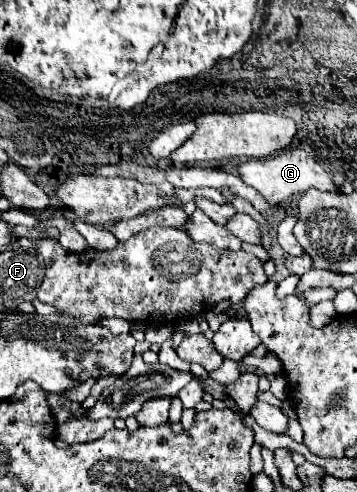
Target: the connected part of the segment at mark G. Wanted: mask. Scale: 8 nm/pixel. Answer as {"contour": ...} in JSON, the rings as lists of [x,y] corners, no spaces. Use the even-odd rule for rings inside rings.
{"contour":[[[291,149],[287,153],[275,153],[275,155],[269,155],[265,159],[249,159],[245,163],[241,163],[237,167],[239,171],[239,177],[255,187],[271,205],[275,203],[285,203],[289,197],[293,195],[301,195],[303,191],[307,191],[309,187],[317,187],[321,191],[335,191],[337,185],[333,183],[331,175],[317,163],[311,159],[311,155],[307,155],[307,151],[303,149]]]}

